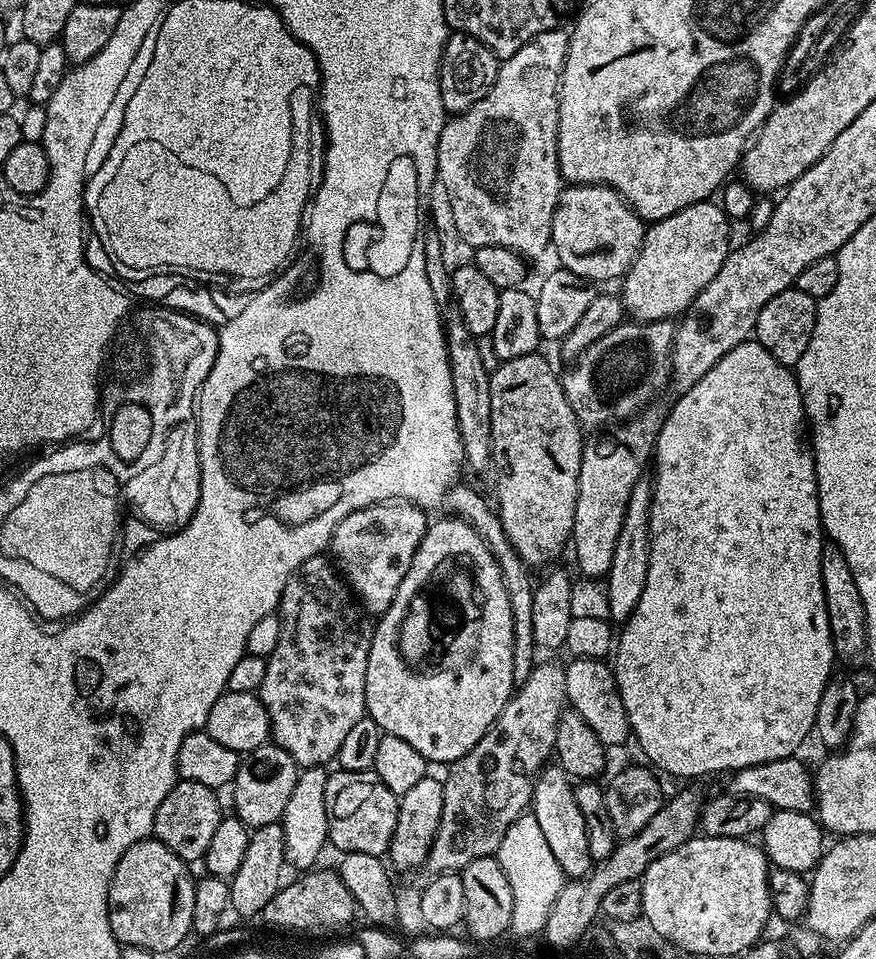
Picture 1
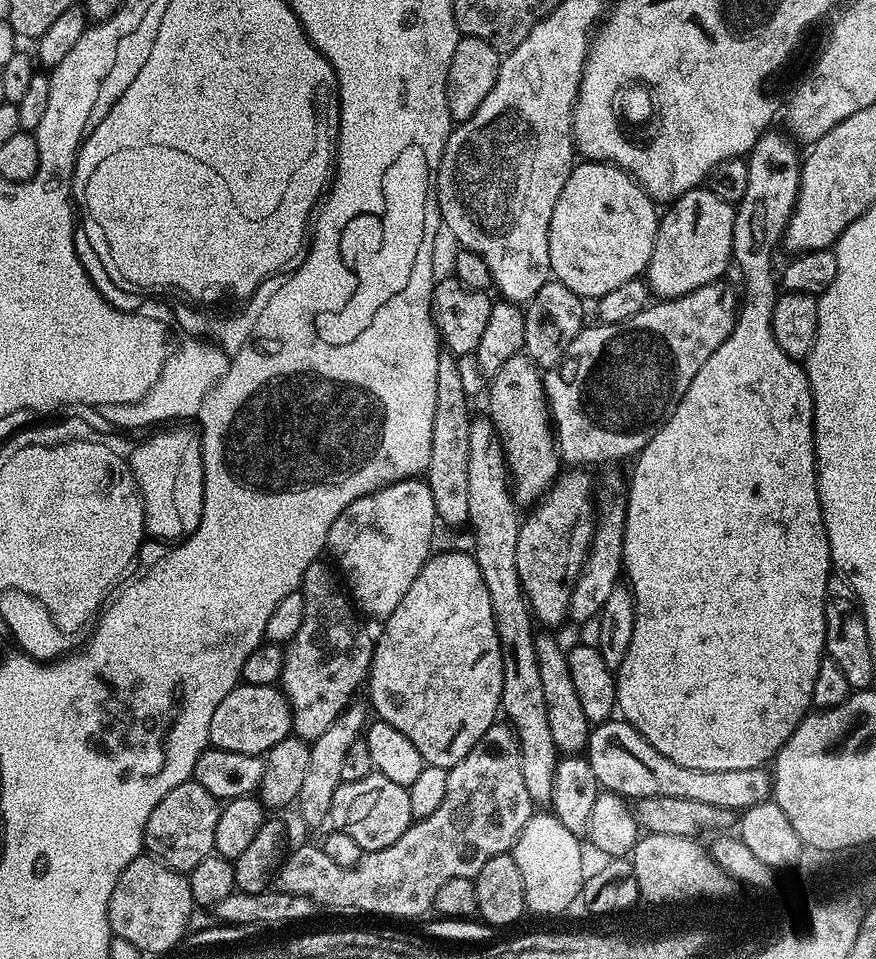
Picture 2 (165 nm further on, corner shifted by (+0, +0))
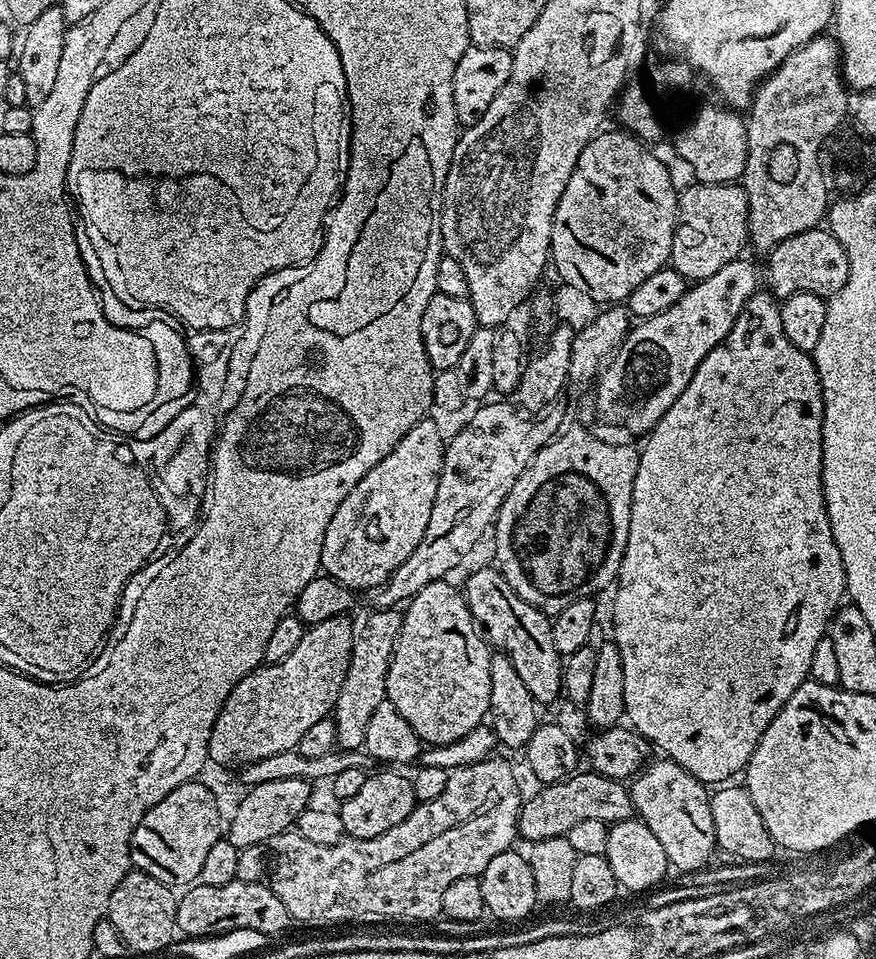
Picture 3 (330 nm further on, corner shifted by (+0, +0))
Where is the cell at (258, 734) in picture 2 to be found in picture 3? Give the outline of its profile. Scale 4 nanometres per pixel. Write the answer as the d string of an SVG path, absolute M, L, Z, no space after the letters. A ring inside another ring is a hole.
M347 615L335 616L326 618L326 622L311 625L305 631L302 642L298 642L298 647L290 653L290 658L282 658L280 664L264 664L256 668L246 674L246 678L242 678L242 682L238 682L234 690L230 690L210 730L208 758L213 765L225 764L226 767L235 769L237 766L258 762L262 758L270 758L274 754L291 752L299 745L302 734L306 734L306 730L314 726L314 722L327 720L333 715L352 657L354 624L352 628L348 619Z

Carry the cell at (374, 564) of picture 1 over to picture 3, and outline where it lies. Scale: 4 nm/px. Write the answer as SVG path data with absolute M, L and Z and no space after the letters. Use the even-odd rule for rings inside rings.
M431 418L419 420L398 446L342 498L342 506L334 510L322 542L320 566L327 575L353 590L375 590L406 562L414 546L422 542L422 534L426 534L445 447L439 426Z

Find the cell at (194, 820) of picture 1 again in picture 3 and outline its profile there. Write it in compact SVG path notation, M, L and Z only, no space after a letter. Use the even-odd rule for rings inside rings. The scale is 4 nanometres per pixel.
M199 779L186 782L146 810L132 835L133 869L150 874L150 878L158 878L158 882L169 886L192 886L199 881L206 853L214 847L214 842L222 839L220 804L215 794L200 783Z

